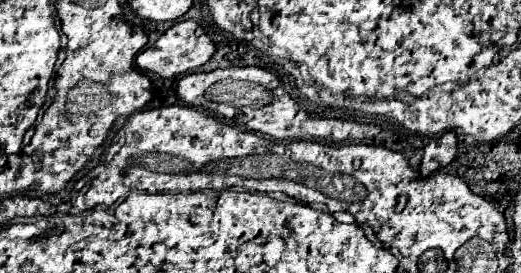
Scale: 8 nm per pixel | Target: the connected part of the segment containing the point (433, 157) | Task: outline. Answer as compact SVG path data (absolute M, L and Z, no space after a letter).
M445 132L439 138L431 140L425 148L425 156L421 162L421 176L429 176L431 172L447 166L457 154L457 138L455 132Z

